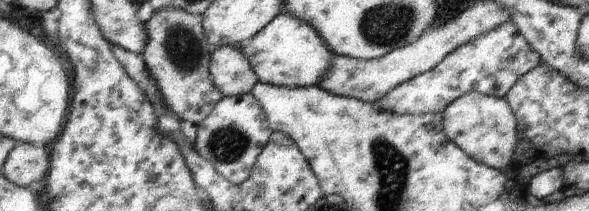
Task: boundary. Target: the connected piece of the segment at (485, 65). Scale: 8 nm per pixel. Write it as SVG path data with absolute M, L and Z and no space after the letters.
M507 21L456 48L429 72L400 84L376 102L375 106L379 110L398 115L424 115L443 113L454 100L470 92L503 98L524 74L531 72L541 63L538 52L528 45L518 28L511 21Z

